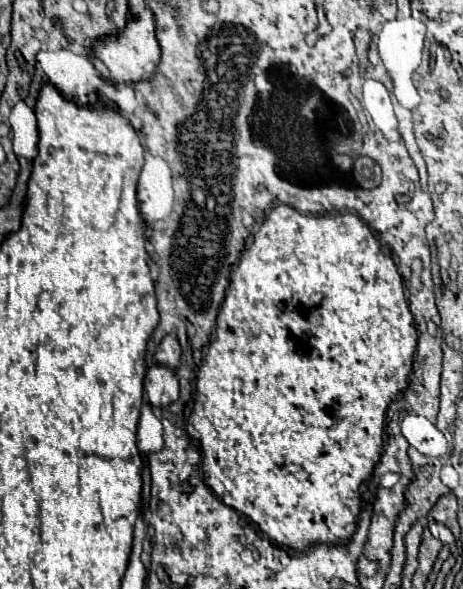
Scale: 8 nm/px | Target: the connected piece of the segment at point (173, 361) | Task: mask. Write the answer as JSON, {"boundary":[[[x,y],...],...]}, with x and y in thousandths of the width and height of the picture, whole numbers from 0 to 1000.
{"boundary":[[[361,569],[361,572],[348,579],[348,586],[343,586],[339,599],[335,599],[335,610],[339,610],[339,616],[352,620],[352,623],[382,626],[387,616],[391,616],[391,589],[387,589],[382,576],[369,572],[369,569]]]}

